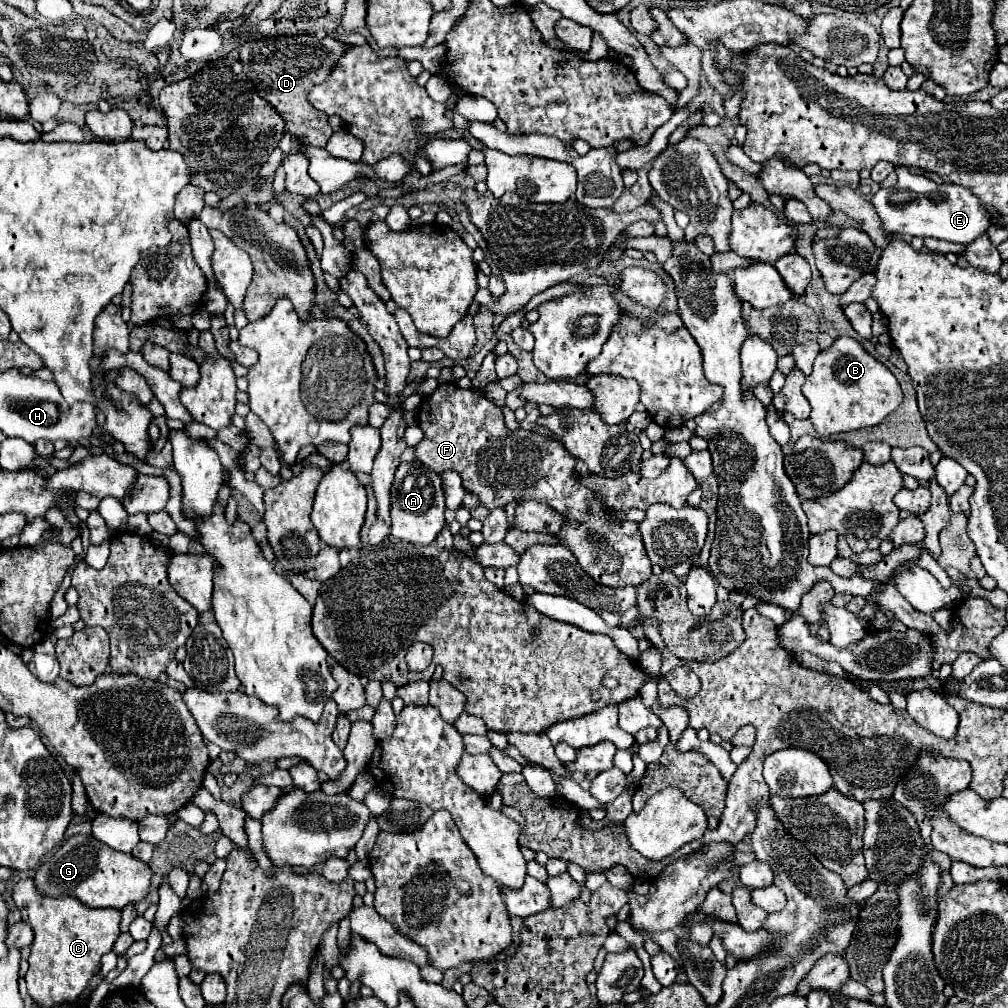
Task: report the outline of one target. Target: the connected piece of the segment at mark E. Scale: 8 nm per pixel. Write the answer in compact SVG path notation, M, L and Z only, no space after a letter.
M904 167L896 169L898 181L890 189L878 189L872 197L870 203L874 205L882 229L888 235L902 237L902 235L912 235L912 237L936 237L944 241L954 241L954 243L970 243L978 235L982 235L990 227L990 217L986 209L978 203L978 199L960 185L936 185L924 175L914 175Z

